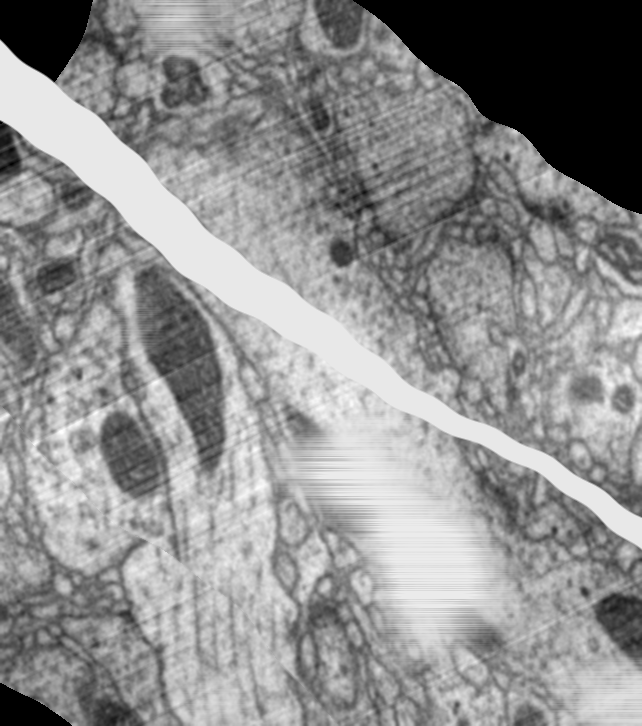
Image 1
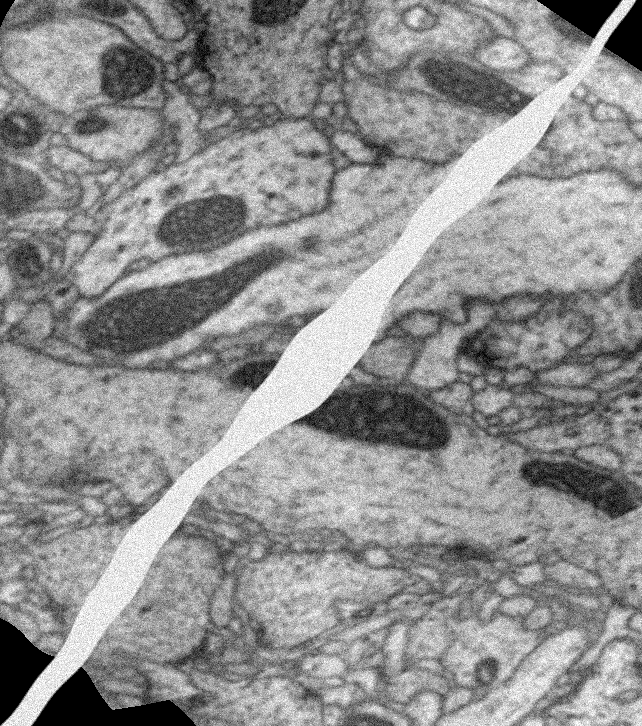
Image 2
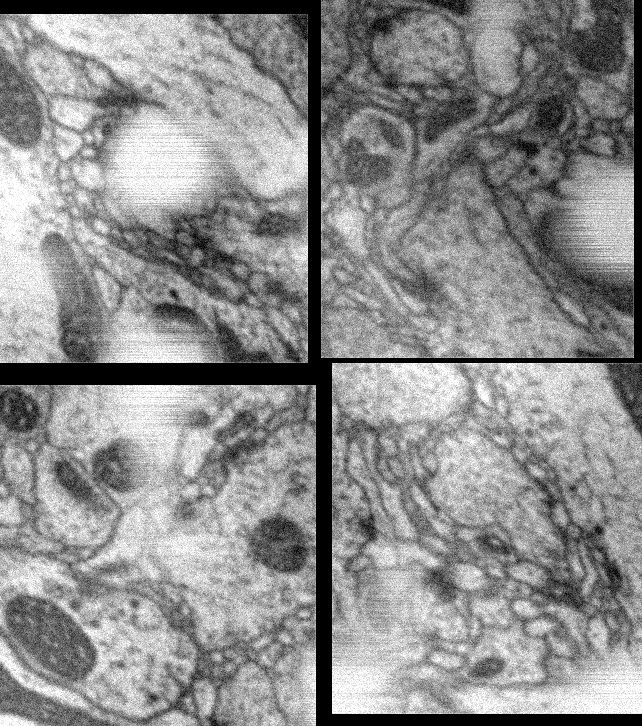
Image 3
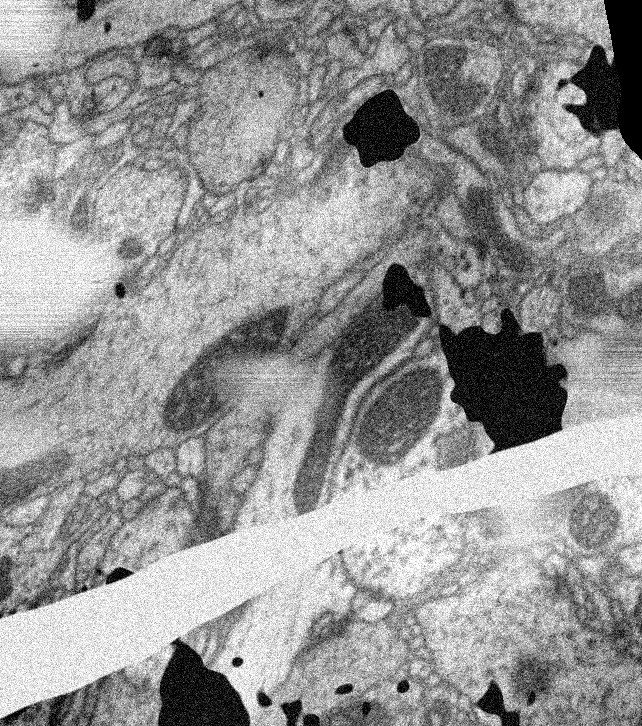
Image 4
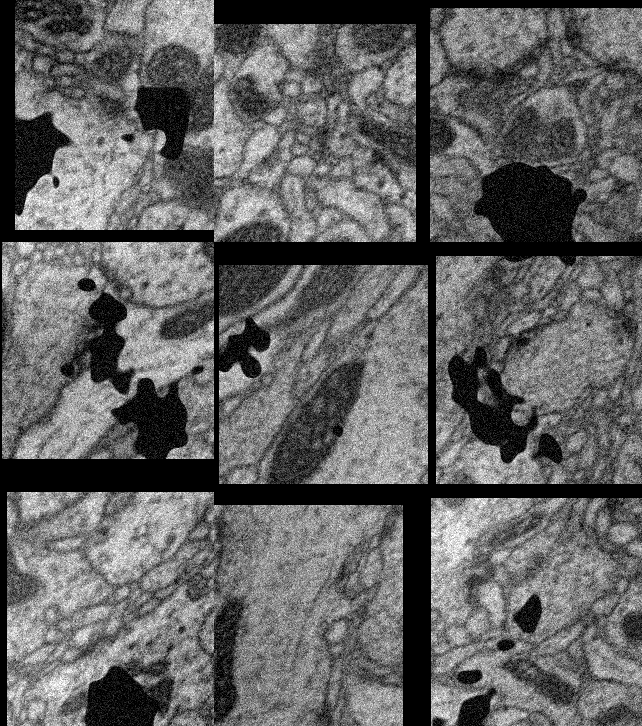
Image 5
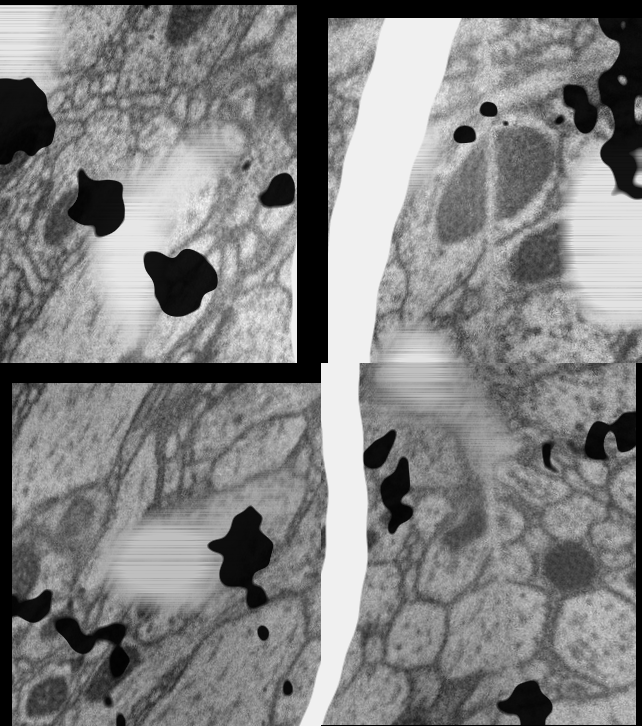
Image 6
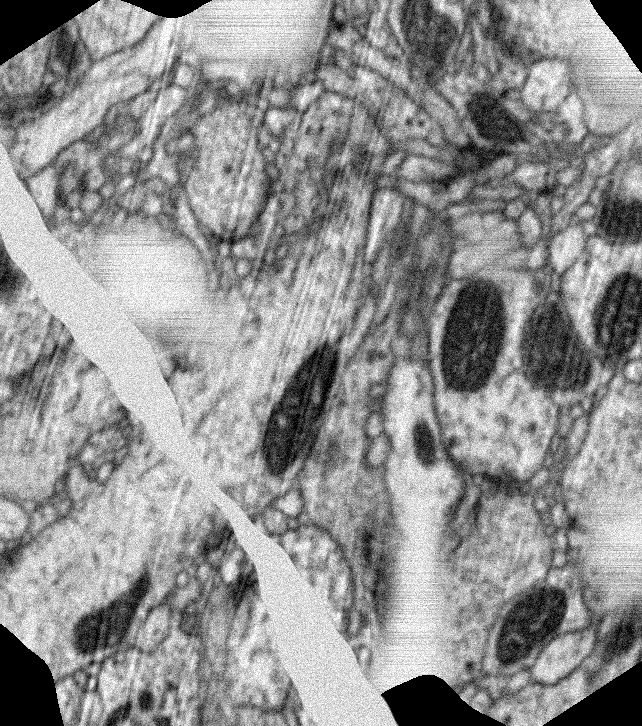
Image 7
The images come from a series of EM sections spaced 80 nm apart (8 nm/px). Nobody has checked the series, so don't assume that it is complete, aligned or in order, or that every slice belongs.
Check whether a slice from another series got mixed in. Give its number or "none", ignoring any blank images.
6

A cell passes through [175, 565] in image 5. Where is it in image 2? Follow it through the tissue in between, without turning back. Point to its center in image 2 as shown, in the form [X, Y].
[575, 376]

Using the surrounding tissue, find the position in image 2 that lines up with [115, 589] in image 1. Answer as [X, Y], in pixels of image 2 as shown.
[349, 156]

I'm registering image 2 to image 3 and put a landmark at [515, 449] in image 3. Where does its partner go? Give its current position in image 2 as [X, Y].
[297, 541]

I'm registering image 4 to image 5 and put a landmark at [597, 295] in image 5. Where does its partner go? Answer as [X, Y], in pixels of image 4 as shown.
[295, 81]

